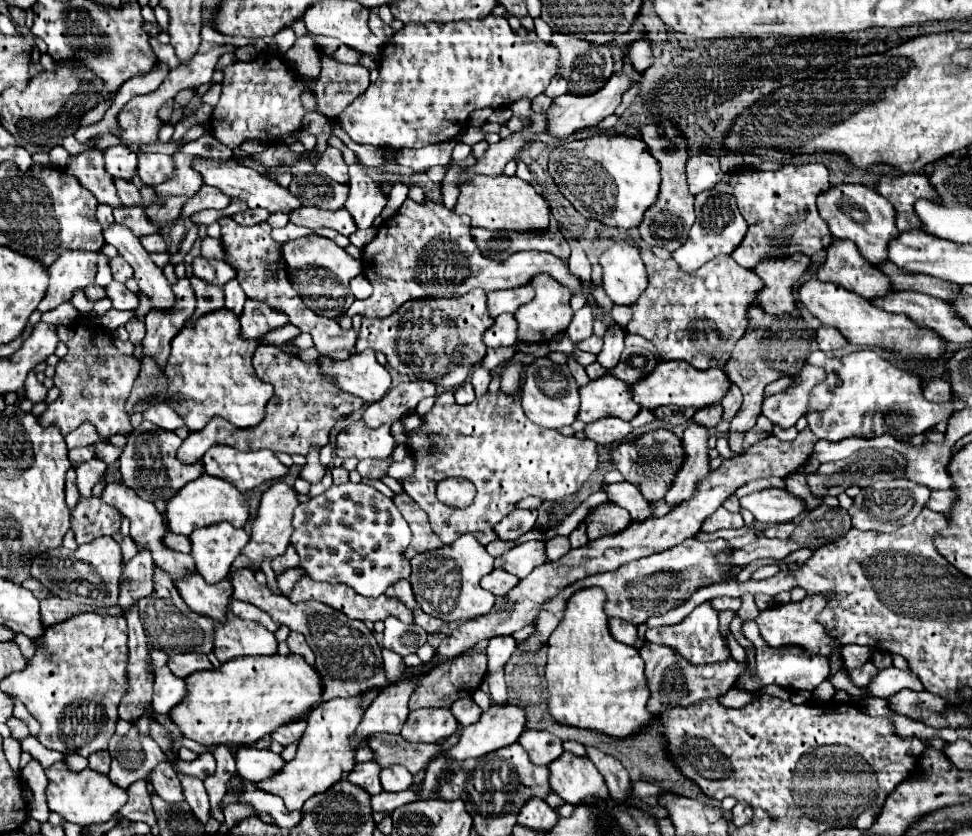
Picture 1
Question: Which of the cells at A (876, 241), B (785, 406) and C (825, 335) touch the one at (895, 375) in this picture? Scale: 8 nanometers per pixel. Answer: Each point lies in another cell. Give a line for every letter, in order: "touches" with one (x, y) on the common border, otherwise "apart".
A: apart
B: touches (815, 384)
C: touches (824, 351)

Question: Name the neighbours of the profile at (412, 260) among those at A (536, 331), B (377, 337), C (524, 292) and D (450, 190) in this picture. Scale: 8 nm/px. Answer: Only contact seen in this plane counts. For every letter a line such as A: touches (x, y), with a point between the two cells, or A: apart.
A: touches (553, 279)
B: touches (391, 314)
C: touches (507, 289)
D: touches (447, 207)

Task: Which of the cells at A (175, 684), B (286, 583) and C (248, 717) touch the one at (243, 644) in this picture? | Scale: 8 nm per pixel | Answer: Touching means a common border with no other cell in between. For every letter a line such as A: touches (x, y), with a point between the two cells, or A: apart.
A: apart
B: apart
C: touches (250, 655)

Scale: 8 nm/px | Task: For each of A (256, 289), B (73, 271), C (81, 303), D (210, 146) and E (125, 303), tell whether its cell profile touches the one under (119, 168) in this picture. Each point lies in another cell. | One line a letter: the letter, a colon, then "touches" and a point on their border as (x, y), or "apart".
A: apart
B: apart
C: apart
D: apart
E: apart

